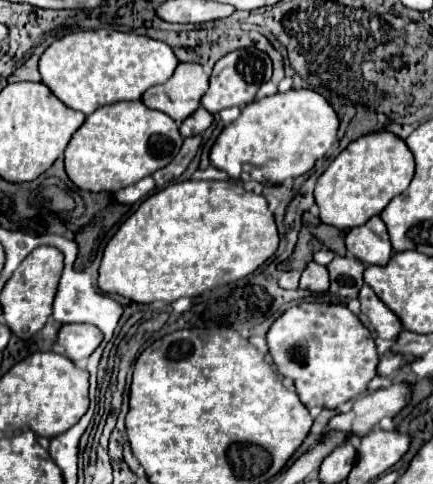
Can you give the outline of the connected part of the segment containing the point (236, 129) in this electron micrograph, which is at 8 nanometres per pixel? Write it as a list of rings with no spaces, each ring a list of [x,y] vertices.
[[[289,90],[285,94],[275,94],[275,96],[267,96],[263,100],[255,100],[251,104],[247,104],[241,112],[241,116],[231,122],[229,126],[223,128],[223,132],[219,134],[217,142],[211,148],[211,164],[223,172],[229,174],[231,180],[243,180],[245,172],[243,172],[243,164],[249,162],[253,166],[257,166],[255,174],[251,172],[249,178],[251,180],[259,180],[263,184],[273,182],[273,184],[281,184],[287,178],[297,178],[303,176],[305,172],[309,172],[315,162],[319,158],[323,158],[327,154],[327,150],[333,146],[333,142],[337,140],[337,132],[339,132],[339,118],[335,114],[335,110],[331,108],[331,104],[317,92],[313,90]]]

